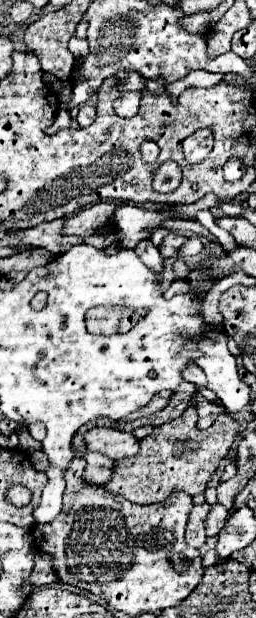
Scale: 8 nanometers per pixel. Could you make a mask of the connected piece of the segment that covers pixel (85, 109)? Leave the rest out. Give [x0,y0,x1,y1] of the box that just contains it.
[76,104,96,128]

